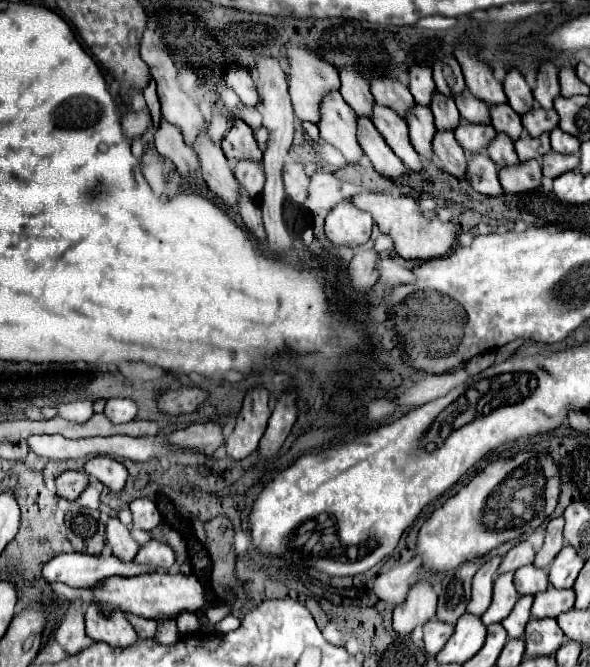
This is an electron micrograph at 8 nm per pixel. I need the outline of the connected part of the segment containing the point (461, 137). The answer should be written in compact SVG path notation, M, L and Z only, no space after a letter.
M465 120L459 124L459 128L455 130L455 138L461 144L461 148L467 154L479 154L481 150L485 150L493 140L495 140L497 132L493 126L485 126L485 124L467 124Z

